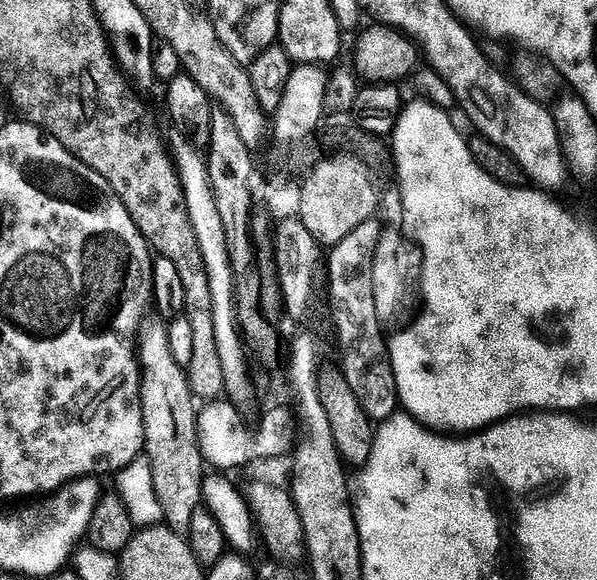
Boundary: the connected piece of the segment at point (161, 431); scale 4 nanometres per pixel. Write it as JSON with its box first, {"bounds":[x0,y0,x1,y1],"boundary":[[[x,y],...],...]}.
{"bounds":[136,314,204,533],"boundary":[[[158,314],[147,315],[141,321],[136,337],[136,355],[142,370],[142,417],[146,447],[144,455],[150,460],[152,478],[155,479],[155,492],[162,507],[165,523],[174,531],[189,533],[192,514],[203,503],[202,481],[204,461],[198,440],[198,413],[196,397],[190,391],[190,382],[184,368],[176,362],[173,350],[169,348],[169,327],[167,321]]]}

